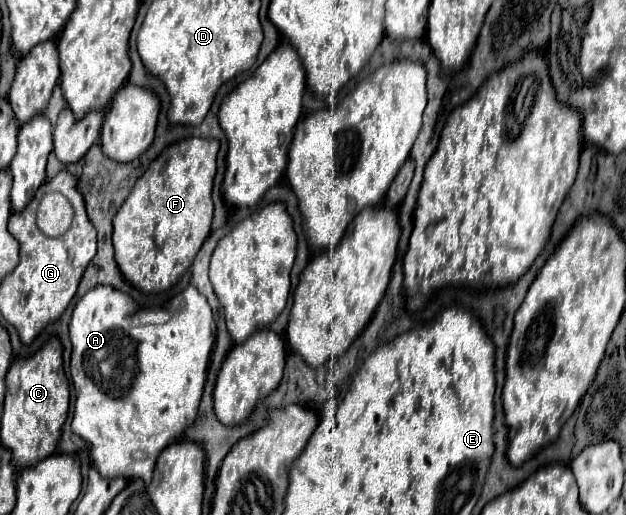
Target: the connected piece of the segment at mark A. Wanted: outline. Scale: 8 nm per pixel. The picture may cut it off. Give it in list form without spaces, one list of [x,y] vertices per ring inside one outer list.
[[[97,285],[91,291],[87,291],[75,305],[69,323],[73,343],[69,369],[77,393],[71,429],[91,445],[89,455],[101,477],[143,479],[145,483],[149,483],[159,451],[163,451],[163,447],[171,441],[179,439],[185,433],[185,429],[195,421],[203,395],[211,349],[215,343],[217,329],[213,313],[207,299],[193,287],[187,287],[165,307],[167,311],[171,311],[169,321],[137,329],[131,325],[131,317],[139,311],[139,305],[129,295],[113,287]]]

